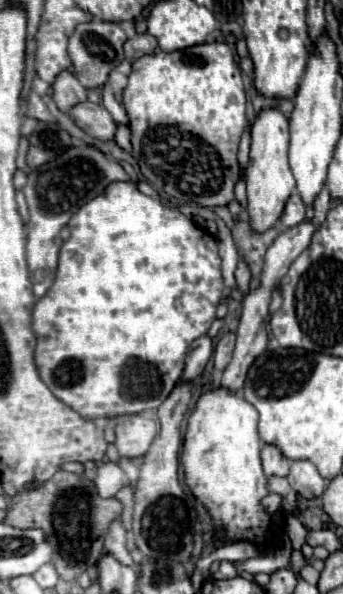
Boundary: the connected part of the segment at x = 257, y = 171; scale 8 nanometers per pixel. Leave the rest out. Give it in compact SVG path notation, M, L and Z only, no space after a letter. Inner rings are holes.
M264 108L250 130L252 146L250 146L250 162L246 170L246 186L248 186L248 214L252 228L272 228L282 212L288 196L296 188L296 180L288 166L288 118L278 108Z

